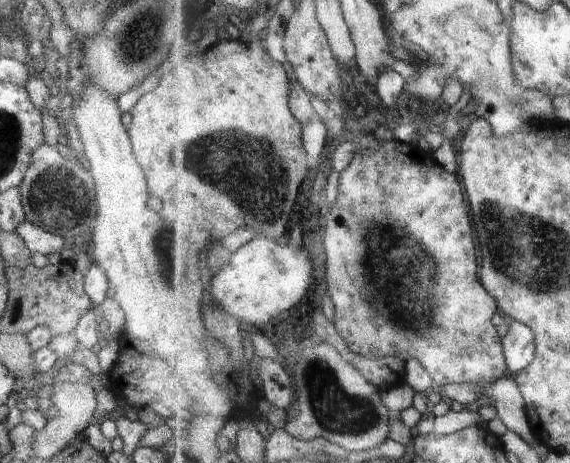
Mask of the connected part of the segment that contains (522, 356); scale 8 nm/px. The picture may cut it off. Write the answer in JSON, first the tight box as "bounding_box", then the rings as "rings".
{"bounding_box":[504,322,537,376],"rings":[[[515,322],[504,338],[506,358],[510,367],[510,374],[516,376],[523,372],[533,360],[537,358],[537,346],[535,346],[535,334],[527,324]]]}

